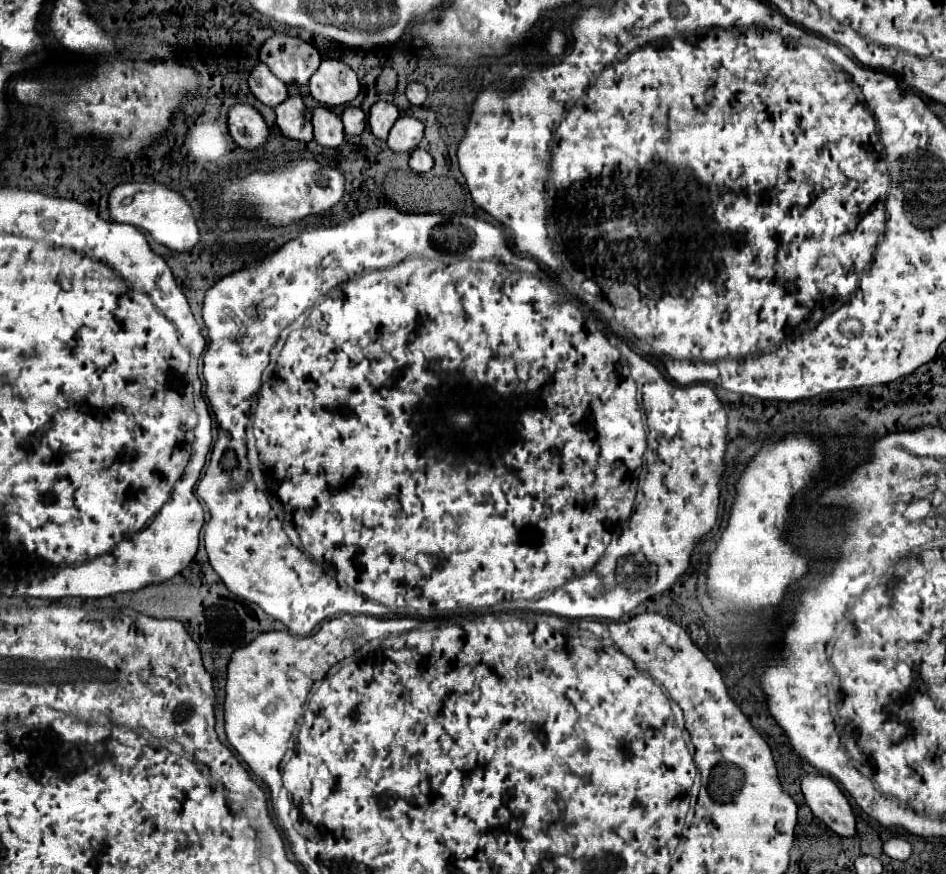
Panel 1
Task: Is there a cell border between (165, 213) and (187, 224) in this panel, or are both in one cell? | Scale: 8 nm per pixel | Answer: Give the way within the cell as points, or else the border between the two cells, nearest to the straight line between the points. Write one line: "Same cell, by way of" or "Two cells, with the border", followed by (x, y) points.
Same cell, by way of (171, 224)

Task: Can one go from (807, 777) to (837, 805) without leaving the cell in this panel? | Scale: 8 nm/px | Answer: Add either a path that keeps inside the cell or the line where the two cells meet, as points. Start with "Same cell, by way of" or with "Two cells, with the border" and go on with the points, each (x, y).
Same cell, by way of (823, 789)

